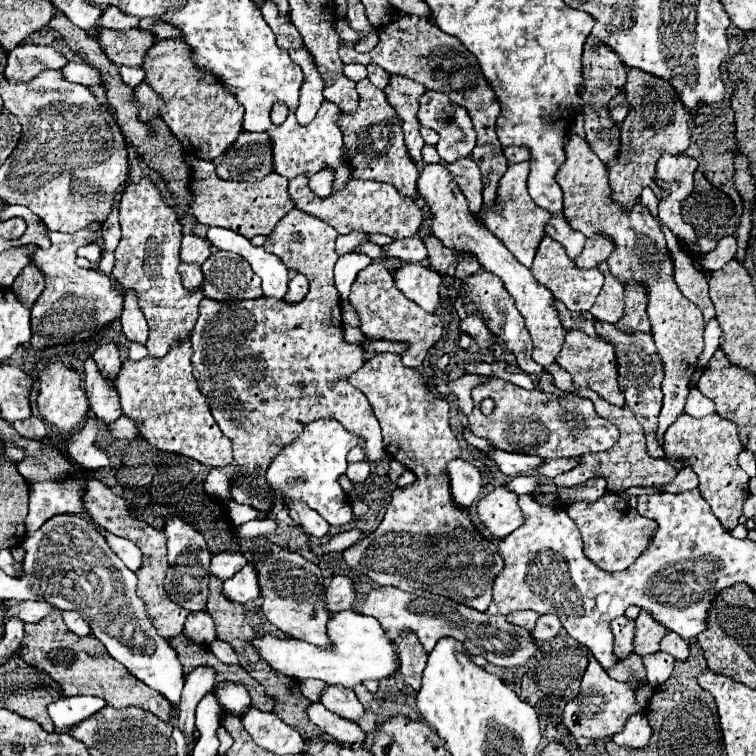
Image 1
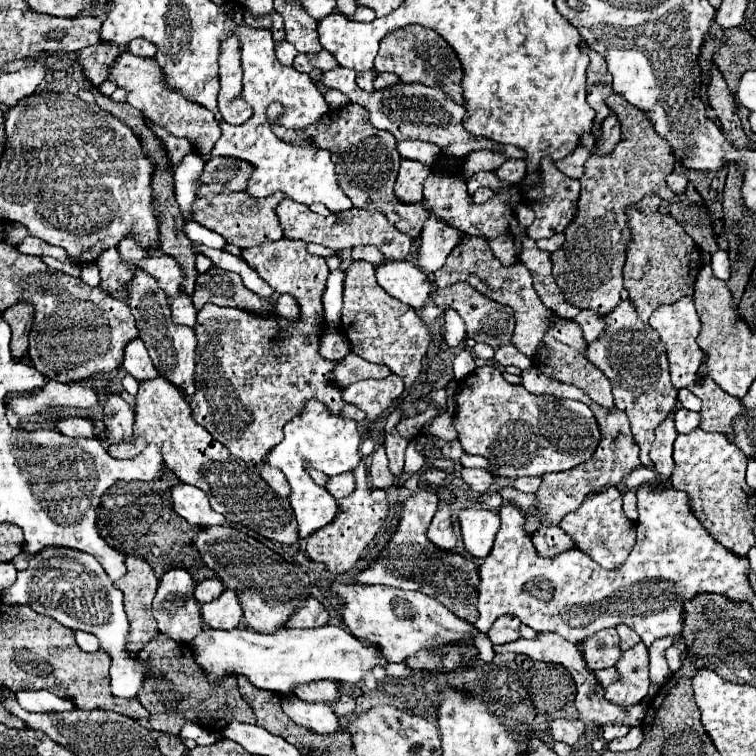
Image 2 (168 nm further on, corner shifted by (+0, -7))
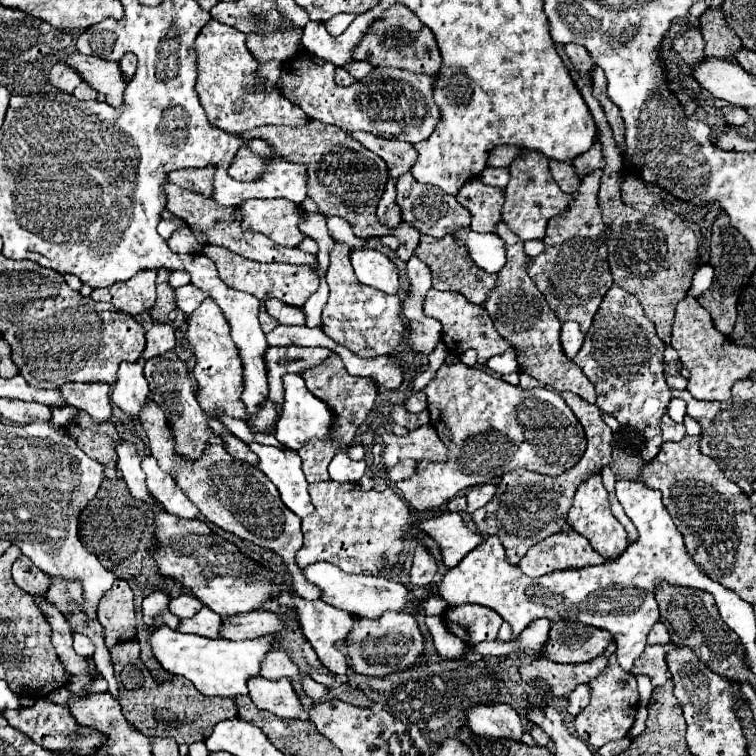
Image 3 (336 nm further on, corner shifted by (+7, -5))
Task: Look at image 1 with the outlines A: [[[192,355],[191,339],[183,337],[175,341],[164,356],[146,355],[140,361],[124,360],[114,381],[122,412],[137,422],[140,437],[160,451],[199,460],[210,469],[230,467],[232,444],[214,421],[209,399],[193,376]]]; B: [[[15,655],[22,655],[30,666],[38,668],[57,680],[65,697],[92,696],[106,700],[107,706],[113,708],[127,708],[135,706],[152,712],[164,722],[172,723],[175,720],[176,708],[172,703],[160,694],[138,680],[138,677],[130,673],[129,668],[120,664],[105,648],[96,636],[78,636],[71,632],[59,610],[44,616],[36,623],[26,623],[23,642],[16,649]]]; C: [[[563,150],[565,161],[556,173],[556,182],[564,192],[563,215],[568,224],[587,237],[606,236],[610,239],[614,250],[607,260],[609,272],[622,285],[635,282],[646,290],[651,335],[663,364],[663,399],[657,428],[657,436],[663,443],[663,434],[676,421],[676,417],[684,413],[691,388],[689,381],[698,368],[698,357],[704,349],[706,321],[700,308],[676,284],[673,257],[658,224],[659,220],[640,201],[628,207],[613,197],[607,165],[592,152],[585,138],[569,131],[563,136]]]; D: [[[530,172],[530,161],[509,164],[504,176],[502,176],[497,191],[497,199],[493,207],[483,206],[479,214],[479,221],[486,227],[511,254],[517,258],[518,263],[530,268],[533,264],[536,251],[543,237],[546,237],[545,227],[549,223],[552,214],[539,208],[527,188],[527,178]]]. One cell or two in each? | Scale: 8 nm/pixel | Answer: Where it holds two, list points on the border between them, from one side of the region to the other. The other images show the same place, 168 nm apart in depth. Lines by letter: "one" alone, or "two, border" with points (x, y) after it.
A: one
B: one
C: one
D: one

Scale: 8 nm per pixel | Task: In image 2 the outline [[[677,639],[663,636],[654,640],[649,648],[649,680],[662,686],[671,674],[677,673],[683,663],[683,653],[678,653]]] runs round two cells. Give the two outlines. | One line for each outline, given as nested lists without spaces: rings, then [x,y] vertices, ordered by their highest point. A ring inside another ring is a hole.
[[[663,636],[654,640],[649,648],[649,680],[655,686],[662,686],[667,679],[670,679],[671,673],[667,669],[665,658],[666,648],[671,645],[677,645],[677,639],[673,636]]]
[[[671,645],[666,648],[665,658],[667,661],[667,669],[670,670],[671,674],[677,673],[683,663],[683,653],[680,655],[678,648],[678,645]]]

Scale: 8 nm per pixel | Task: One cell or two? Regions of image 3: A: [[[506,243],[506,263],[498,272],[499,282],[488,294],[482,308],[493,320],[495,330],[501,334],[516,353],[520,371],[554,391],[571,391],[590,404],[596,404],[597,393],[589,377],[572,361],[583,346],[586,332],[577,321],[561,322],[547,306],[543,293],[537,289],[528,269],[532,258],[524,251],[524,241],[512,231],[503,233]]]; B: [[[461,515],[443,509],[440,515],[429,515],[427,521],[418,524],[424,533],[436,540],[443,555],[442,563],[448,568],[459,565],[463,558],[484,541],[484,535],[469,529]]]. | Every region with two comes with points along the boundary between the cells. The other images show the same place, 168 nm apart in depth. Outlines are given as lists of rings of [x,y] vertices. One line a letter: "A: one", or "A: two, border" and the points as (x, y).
A: two, border (562, 322), (559, 329), (559, 343), (563, 353), (571, 359)
B: one

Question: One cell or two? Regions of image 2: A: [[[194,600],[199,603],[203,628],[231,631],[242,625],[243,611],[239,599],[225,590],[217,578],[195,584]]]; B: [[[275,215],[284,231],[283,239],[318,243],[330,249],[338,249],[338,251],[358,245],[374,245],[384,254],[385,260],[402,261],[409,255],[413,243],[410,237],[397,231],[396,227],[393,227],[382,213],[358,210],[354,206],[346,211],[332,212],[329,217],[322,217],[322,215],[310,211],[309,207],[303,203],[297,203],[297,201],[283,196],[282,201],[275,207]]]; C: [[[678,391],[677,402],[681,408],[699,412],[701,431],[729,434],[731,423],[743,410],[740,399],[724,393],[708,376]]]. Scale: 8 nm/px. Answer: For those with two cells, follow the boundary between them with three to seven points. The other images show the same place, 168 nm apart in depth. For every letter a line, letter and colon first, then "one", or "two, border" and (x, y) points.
A: two, border (224, 589), (216, 598), (200, 606)
B: one
C: two, border (687, 387), (700, 400), (699, 411)

